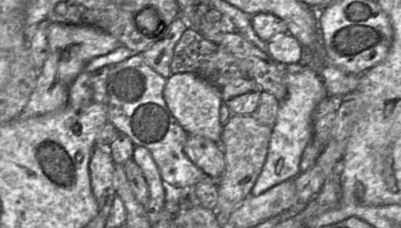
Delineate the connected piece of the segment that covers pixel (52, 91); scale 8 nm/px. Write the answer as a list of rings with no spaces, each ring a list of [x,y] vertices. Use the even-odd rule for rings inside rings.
[[[50,22],[47,30],[47,58],[38,71],[36,86],[29,101],[17,117],[26,120],[62,109],[68,100],[68,90],[85,65],[95,57],[106,55],[121,46],[109,33],[89,25],[67,25]]]

